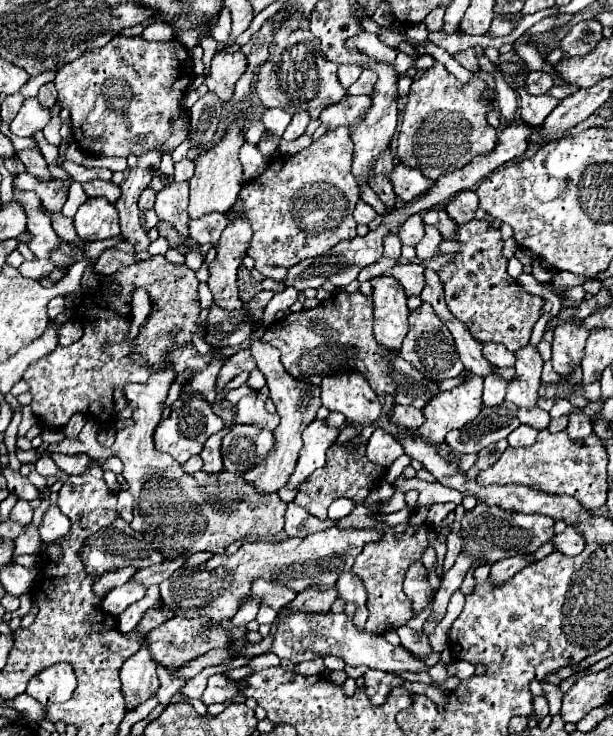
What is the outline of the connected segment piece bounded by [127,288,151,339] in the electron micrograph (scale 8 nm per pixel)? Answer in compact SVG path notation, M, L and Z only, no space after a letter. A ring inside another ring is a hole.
M138 288L135 291L131 306L133 321L127 334L127 339L136 338L136 334L140 332L140 328L151 311L150 297L145 289Z

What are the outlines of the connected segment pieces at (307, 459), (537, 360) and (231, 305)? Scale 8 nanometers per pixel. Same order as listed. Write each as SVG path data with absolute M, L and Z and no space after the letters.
M314 420L302 434L304 446L296 464L294 474L288 480L288 488L294 490L302 480L306 480L314 470L326 464L326 450L336 442L340 428L328 426L326 420Z
M522 346L516 354L516 378L508 384L506 400L514 402L518 408L532 410L538 400L538 386L542 374L542 358L534 346Z
M244 218L232 220L222 232L214 262L208 264L210 270L208 288L214 294L216 306L224 310L242 308L242 300L236 288L236 270L242 264L242 258L246 256L250 238L252 238L250 224Z

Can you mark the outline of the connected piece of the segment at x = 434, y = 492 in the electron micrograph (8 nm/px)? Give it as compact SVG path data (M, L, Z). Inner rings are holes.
M400 476L394 486L398 486L398 490L402 492L408 492L408 490L418 490L418 504L419 506L432 505L433 503L454 502L455 504L461 504L463 496L457 490L452 488L446 488L438 482L428 483L418 478L412 478L408 482L402 482L404 476Z

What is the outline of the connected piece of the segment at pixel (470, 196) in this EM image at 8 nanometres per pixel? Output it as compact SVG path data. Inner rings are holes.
M466 190L466 192L460 192L456 194L448 204L446 204L446 212L452 216L452 220L462 226L466 224L468 220L474 218L478 210L478 196L474 190Z

